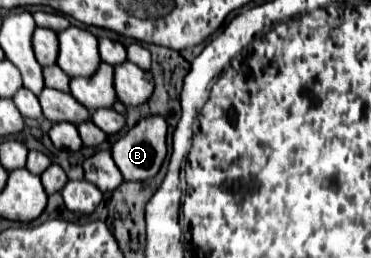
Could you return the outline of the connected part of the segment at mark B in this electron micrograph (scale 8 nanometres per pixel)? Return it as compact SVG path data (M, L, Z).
M147 117L141 119L133 129L129 129L129 133L125 137L121 137L111 153L113 153L113 161L119 167L121 175L125 181L145 181L157 175L157 171L163 165L163 159L167 155L167 123L163 117Z

